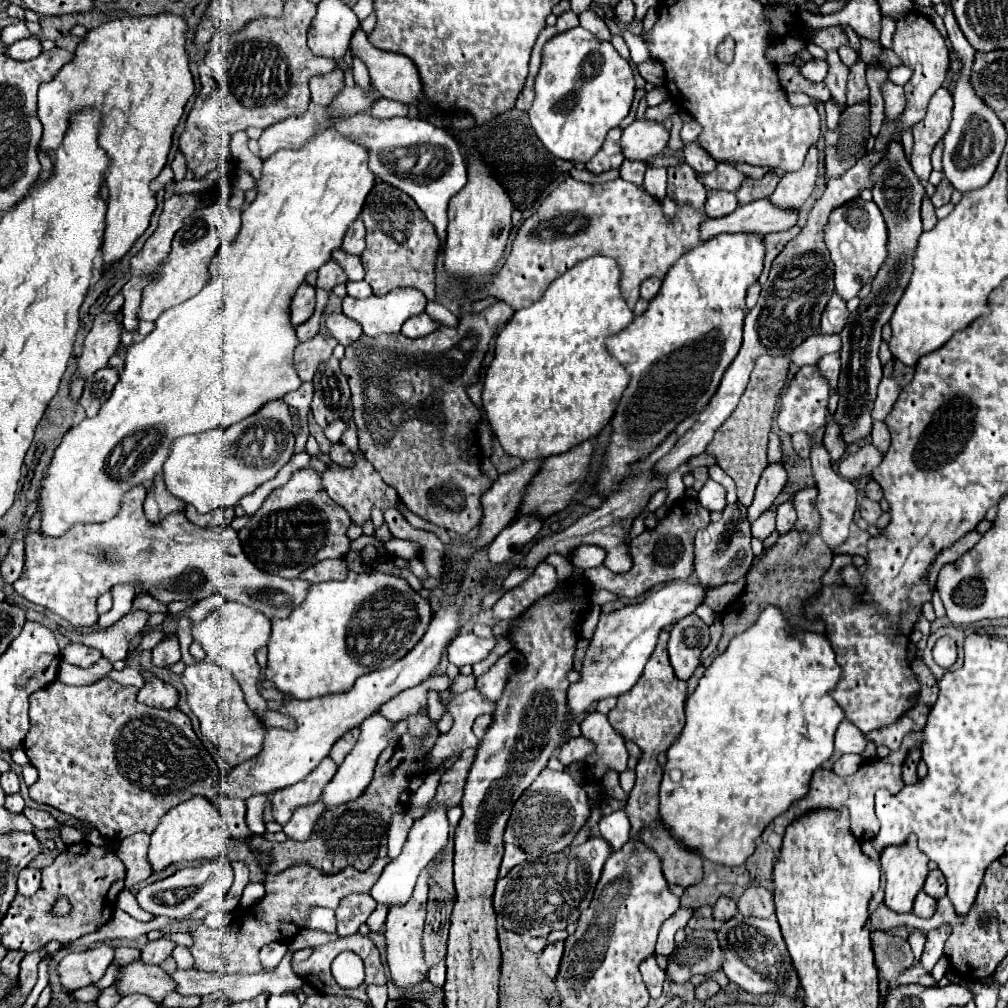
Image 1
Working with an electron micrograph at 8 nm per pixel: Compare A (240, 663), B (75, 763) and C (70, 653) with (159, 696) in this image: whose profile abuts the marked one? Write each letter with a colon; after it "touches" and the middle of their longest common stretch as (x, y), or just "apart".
A: apart
B: touches (150, 705)
C: apart

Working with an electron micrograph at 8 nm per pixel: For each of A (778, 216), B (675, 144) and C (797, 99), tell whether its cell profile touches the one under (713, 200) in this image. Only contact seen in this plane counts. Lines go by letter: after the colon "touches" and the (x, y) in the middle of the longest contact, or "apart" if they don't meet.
A: touches (724, 215)
B: apart
C: apart

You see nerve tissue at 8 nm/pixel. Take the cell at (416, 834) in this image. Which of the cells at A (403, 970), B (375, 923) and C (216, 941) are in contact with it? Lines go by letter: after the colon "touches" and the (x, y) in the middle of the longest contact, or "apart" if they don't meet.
A: touches (414, 886)
B: touches (383, 905)
C: touches (378, 877)

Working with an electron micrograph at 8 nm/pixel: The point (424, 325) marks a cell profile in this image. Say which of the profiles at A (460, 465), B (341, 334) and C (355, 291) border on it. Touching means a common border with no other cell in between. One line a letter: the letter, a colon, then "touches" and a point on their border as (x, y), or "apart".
A: touches (419, 337)
B: apart
C: apart

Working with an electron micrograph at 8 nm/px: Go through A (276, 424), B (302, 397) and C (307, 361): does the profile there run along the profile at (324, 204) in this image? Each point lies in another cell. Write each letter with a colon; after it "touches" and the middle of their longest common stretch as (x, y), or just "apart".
A: touches (175, 440)
B: touches (293, 390)
C: touches (294, 364)

